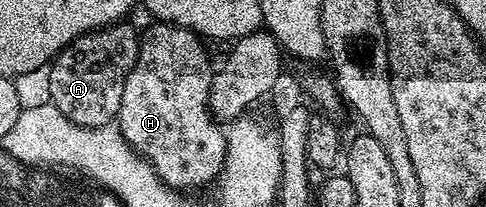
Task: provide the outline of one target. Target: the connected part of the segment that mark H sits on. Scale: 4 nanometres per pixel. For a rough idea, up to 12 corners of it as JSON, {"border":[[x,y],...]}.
{"border":[[140,34],[117,112],[170,189],[212,186],[226,130],[206,42]]}

